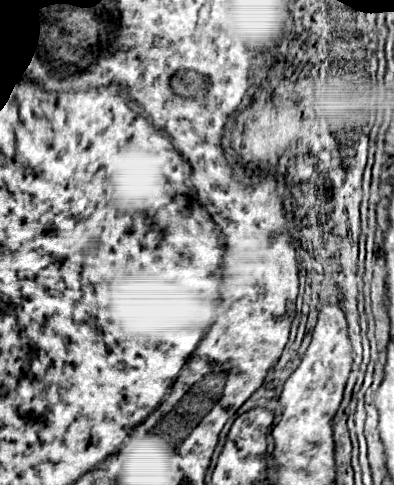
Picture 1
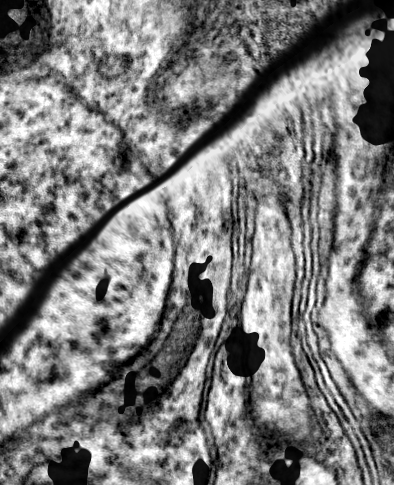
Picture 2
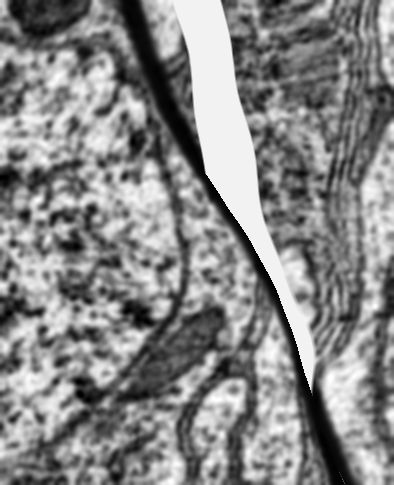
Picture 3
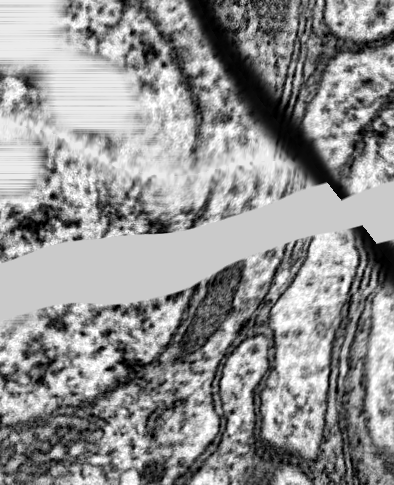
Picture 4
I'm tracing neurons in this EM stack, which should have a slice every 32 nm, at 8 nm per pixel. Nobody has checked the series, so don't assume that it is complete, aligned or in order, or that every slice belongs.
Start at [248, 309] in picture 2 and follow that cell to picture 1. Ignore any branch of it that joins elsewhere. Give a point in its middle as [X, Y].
[313, 393]

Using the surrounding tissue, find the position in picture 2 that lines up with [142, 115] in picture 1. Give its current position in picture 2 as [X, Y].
[77, 101]

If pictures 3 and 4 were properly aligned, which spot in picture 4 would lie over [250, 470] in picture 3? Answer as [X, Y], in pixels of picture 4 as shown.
[271, 427]

